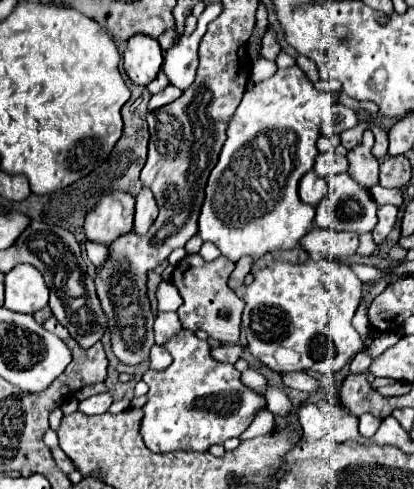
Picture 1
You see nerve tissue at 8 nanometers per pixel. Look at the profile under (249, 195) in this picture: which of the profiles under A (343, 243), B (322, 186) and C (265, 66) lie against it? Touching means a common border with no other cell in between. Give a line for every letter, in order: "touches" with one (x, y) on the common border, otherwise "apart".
A: touches (304, 235)
B: touches (298, 192)
C: touches (268, 78)

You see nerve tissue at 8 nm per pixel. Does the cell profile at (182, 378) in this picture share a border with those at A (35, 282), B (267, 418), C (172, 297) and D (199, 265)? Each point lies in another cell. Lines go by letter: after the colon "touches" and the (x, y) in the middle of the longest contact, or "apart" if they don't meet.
A: apart
B: touches (251, 421)
C: apart
D: touches (188, 329)

